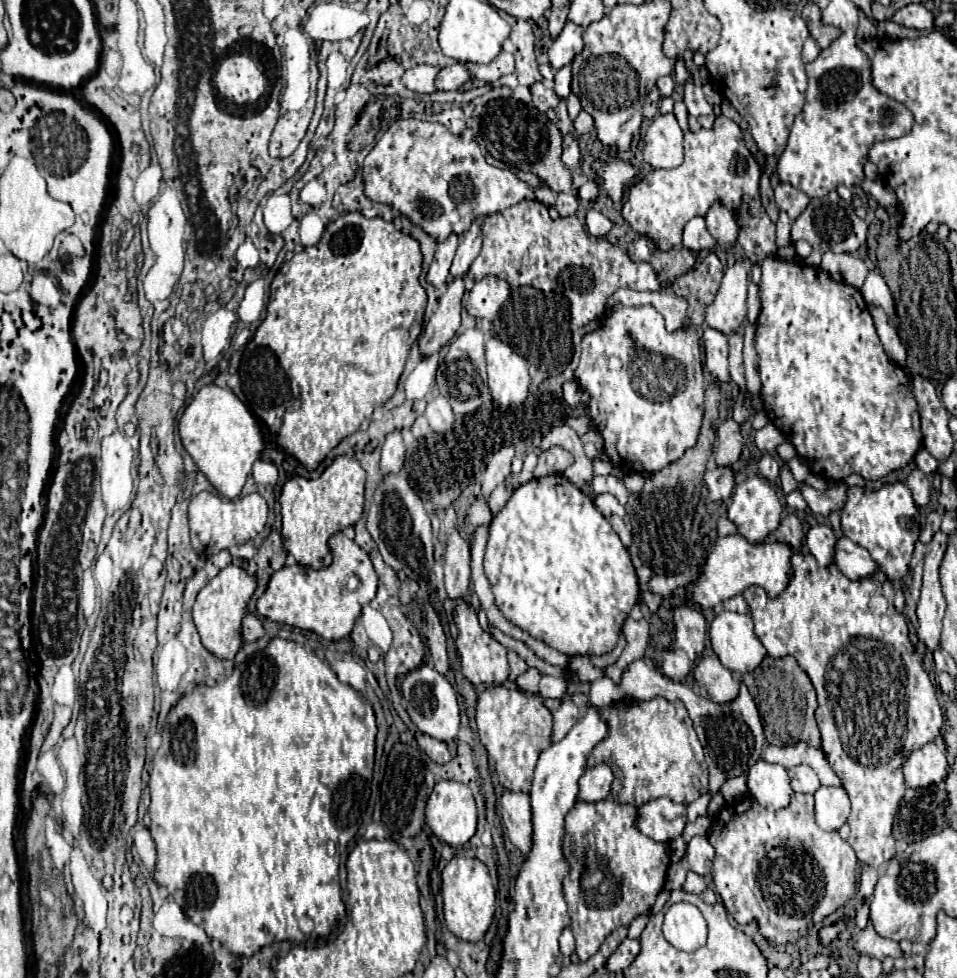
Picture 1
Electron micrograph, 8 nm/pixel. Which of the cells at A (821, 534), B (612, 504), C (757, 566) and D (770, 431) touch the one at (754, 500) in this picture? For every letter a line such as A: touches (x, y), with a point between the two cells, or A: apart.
A: apart
B: apart
C: touches (750, 540)
D: apart

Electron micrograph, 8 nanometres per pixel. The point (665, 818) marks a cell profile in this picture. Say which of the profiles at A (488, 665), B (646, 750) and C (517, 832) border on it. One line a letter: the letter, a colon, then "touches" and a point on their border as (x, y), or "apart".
A: apart
B: touches (664, 797)
C: apart

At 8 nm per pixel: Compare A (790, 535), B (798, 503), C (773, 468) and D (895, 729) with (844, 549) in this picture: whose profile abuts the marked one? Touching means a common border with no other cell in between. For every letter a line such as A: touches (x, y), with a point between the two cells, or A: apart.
A: apart
B: apart
C: apart
D: touches (850, 578)

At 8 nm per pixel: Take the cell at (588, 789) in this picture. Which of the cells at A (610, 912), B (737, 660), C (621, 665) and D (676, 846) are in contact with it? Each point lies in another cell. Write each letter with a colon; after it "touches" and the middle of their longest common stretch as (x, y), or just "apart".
A: touches (591, 801)
B: apart
C: apart
D: apart

